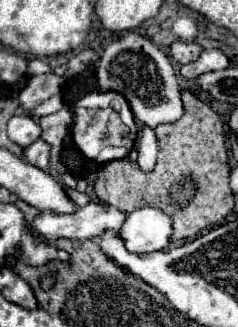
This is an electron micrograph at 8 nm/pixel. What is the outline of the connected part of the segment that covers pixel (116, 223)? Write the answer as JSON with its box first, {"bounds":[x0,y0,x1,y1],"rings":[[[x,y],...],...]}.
{"bounds":[28,204,124,240],"rings":[[[86,204],[78,208],[74,214],[40,214],[34,222],[28,222],[32,228],[34,236],[40,236],[44,240],[56,240],[56,238],[74,238],[74,240],[84,240],[84,238],[94,238],[106,230],[118,230],[124,222],[124,212],[116,210],[114,206],[108,204]]]}

